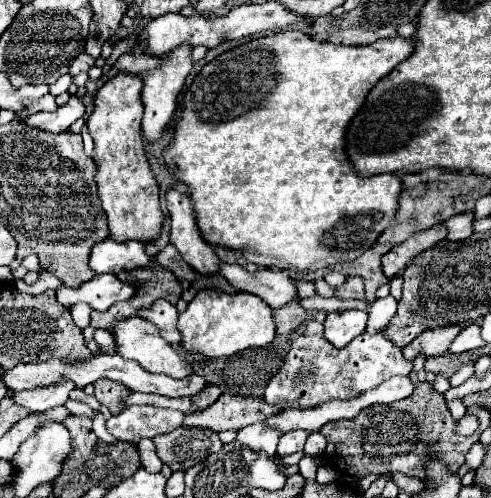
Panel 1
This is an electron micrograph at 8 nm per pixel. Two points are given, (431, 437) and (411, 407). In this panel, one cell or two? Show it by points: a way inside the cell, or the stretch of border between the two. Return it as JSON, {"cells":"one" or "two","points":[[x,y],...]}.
{"cells":"one","points":[[429,437]]}

